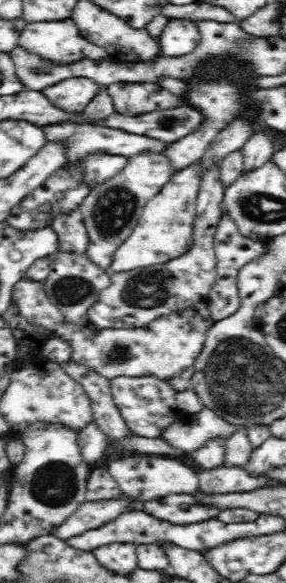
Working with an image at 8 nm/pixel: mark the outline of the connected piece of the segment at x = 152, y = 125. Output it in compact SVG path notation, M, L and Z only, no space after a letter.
M178 107L178 109L166 109L166 111L154 111L140 117L122 117L114 113L108 117L102 125L122 129L136 135L154 137L154 139L167 142L178 141L188 132L198 128L201 115L191 107Z

